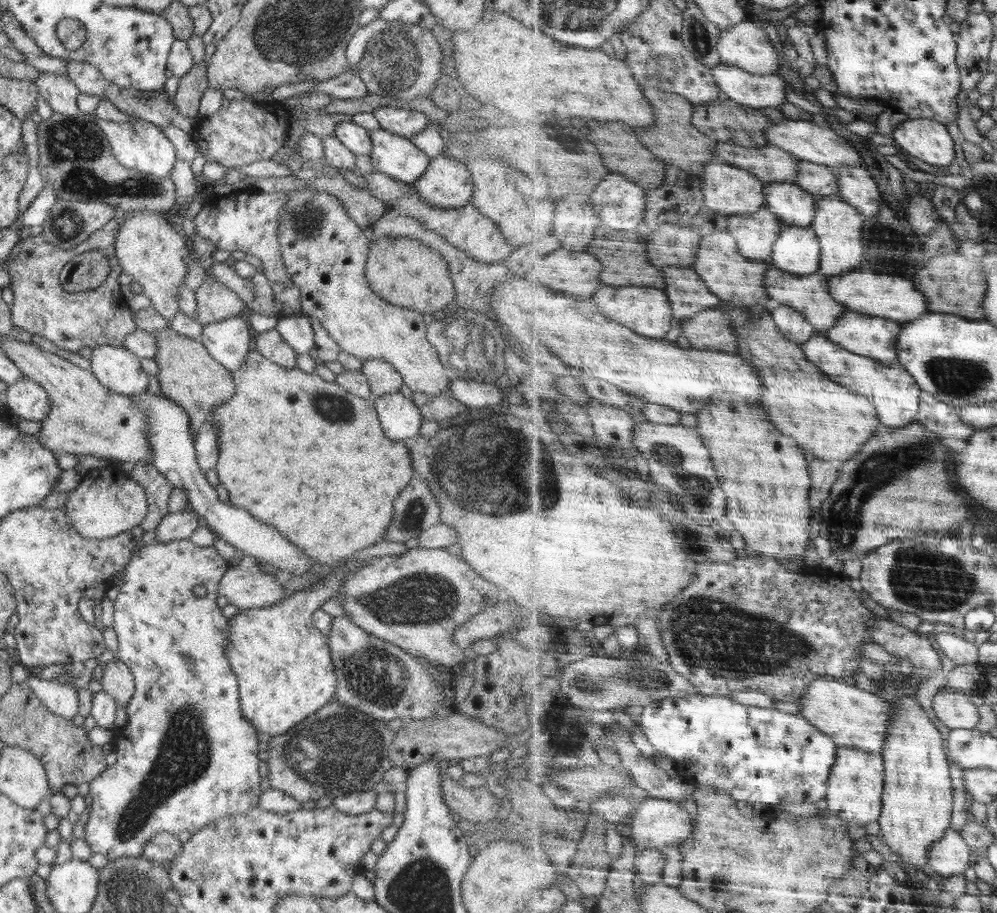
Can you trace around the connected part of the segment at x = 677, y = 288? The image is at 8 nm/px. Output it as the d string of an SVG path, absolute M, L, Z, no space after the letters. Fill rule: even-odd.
M672 266L663 270L668 281L665 290L672 299L678 320L691 319L713 307L722 307L723 298L712 292L694 267Z

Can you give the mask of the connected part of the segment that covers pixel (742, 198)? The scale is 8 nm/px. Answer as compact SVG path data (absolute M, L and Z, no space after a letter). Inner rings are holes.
M712 162L702 176L707 205L725 217L734 214L754 214L768 205L767 184L747 168L724 162Z

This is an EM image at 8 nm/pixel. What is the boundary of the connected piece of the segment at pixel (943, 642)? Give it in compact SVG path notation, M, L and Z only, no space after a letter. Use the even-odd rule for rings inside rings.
M942 632L932 638L942 654L948 656L957 666L980 662L980 648L971 637Z

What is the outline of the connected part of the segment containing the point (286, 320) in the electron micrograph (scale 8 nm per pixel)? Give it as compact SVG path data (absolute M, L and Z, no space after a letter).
M302 312L290 316L280 315L277 319L276 331L296 351L296 354L306 354L315 347L314 330L308 317Z

